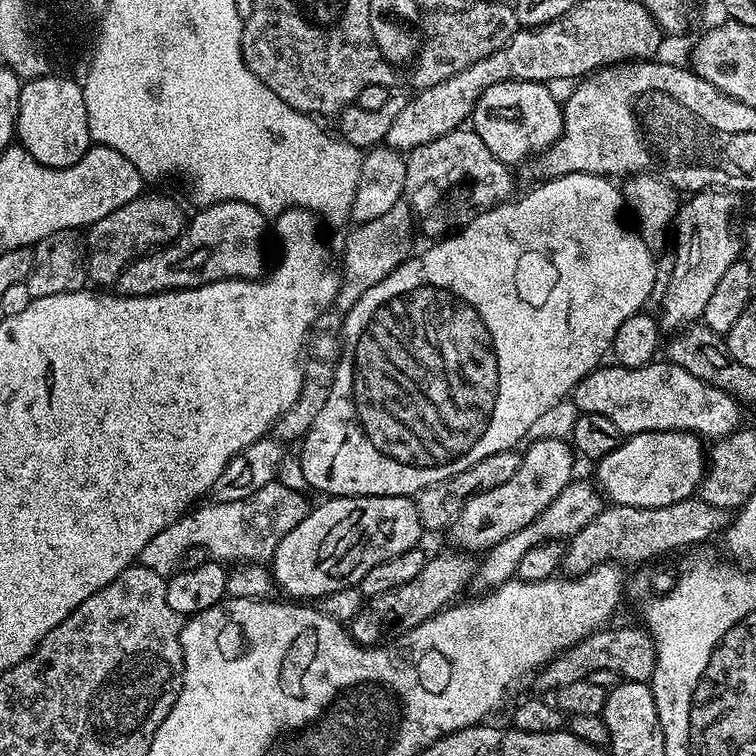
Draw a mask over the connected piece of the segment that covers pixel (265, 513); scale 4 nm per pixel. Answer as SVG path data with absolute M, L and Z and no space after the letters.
M273 482L262 486L262 490L254 490L241 500L222 502L216 500L201 503L184 513L183 516L166 526L146 546L142 546L138 560L143 567L154 570L159 576L169 577L177 571L179 559L191 547L202 547L209 557L221 562L268 562L274 550L302 518L310 511L310 503L300 492L295 492L288 484Z

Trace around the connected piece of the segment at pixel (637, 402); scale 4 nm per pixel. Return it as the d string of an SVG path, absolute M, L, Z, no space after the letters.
M653 362L641 368L611 367L595 368L572 387L570 401L577 413L606 414L620 433L628 436L640 432L694 432L701 438L719 438L741 427L740 401L721 388L694 378L682 366Z

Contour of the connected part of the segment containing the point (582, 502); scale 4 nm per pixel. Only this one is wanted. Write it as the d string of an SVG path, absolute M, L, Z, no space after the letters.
M580 478L573 479L572 483L564 487L562 494L558 494L558 498L554 498L554 502L550 502L550 506L546 506L546 510L542 510L542 514L538 514L534 522L530 522L530 526L522 526L522 530L510 534L510 538L502 538L502 542L498 542L483 553L484 561L482 559L479 561L478 571L474 576L475 583L485 584L483 587L488 590L505 584L507 580L515 577L518 558L522 558L526 550L534 550L534 546L543 544L546 540L563 541L578 534L578 530L582 530L586 522L594 519L605 504L605 497L595 483L587 484Z

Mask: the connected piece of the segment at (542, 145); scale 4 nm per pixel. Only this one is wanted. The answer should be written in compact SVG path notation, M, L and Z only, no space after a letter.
M507 80L490 86L478 98L470 117L471 127L503 164L516 166L528 152L539 154L559 138L564 129L562 104L548 88L539 80Z

